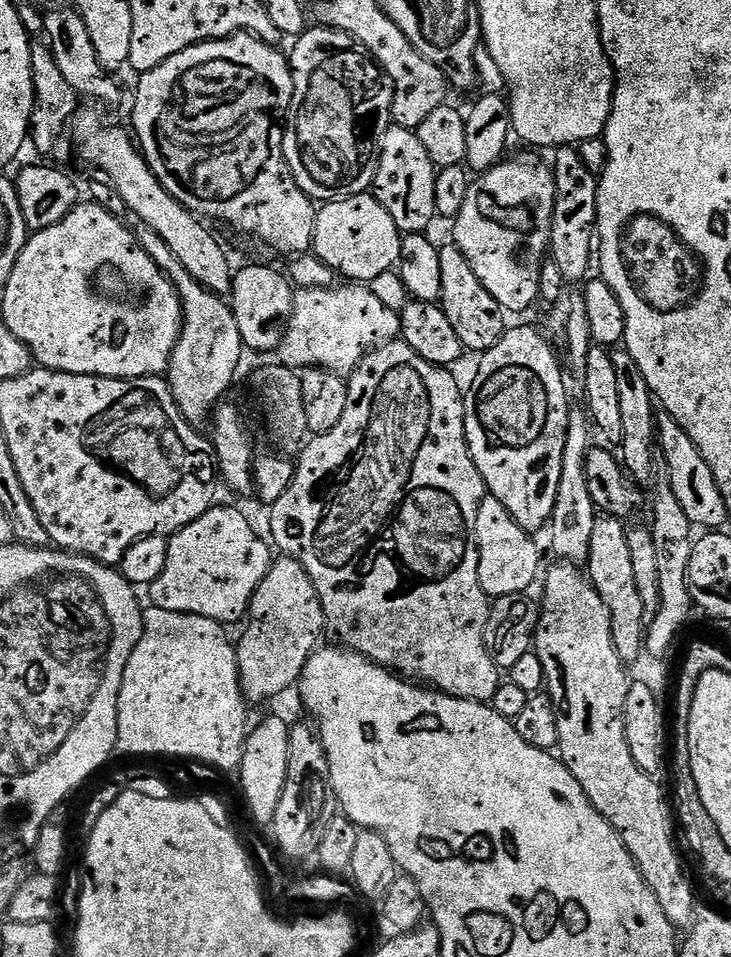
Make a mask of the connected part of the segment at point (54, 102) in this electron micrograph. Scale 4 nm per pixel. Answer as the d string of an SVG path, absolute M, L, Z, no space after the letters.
M33 43L32 73L34 74L36 101L32 111L30 144L33 144L44 155L41 157L52 162L64 162L60 160L66 159L71 152L72 155L74 152L74 140L70 135L70 129L77 119L75 118L76 103L78 103L76 91L74 86L70 86L70 82L66 82L66 78L62 78L62 70L58 70L58 62L54 62L54 54L47 43Z

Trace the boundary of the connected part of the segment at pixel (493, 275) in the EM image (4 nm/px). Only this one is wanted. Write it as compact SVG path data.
M524 156L521 160L505 159L489 168L479 178L473 179L466 194L466 202L456 215L454 243L462 250L466 262L478 274L478 282L494 294L504 307L505 313L524 312L540 297L540 279L545 261L549 259L552 247L552 223L556 206L556 186L551 167L543 164L536 156Z

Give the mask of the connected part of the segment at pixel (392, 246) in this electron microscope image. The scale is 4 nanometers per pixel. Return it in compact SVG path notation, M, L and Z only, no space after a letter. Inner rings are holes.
M375 195L351 196L345 200L327 201L316 213L316 225L314 226L314 238L312 239L312 252L326 266L330 266L333 273L340 272L348 282L372 282L379 276L384 276L388 271L395 269L400 262L400 241L402 233L400 228L390 218Z

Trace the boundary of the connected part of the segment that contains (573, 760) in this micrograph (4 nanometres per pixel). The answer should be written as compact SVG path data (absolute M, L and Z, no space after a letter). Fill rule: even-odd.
M556 562L547 572L548 569L542 576L544 600L539 601L540 625L536 627L534 651L538 658L542 658L546 688L552 703L556 705L559 759L564 761L570 774L574 774L588 796L588 801L623 838L626 850L630 850L642 878L650 890L654 890L662 910L666 910L666 918L670 918L677 930L691 929L696 922L698 901L684 873L684 864L676 853L676 832L672 829L672 812L668 809L668 800L663 790L656 785L657 781L644 773L638 762L634 762L634 754L630 754L630 746L626 742L624 707L630 677L629 669L618 658L618 650L614 650L610 610L606 610L606 602L602 602L598 590L577 565Z

